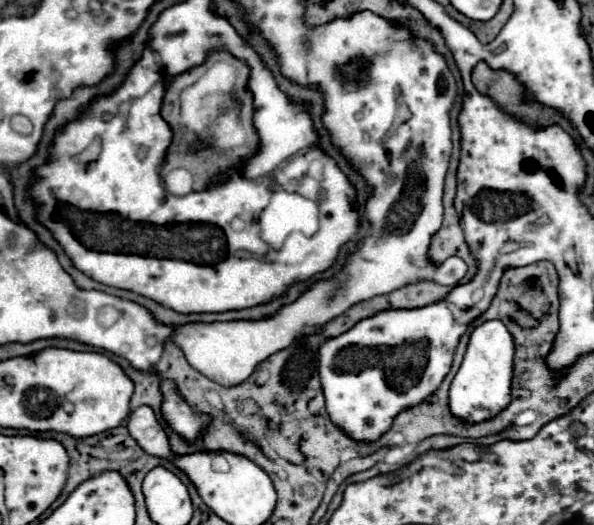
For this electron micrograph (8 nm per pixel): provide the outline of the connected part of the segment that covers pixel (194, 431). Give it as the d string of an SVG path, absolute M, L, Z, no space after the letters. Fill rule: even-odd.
M162 385L164 391L164 403L162 403L162 413L166 421L172 425L174 431L178 431L186 441L194 441L200 433L204 433L208 425L206 415L198 415L190 409L190 405L180 399L178 393L172 393L172 385Z

